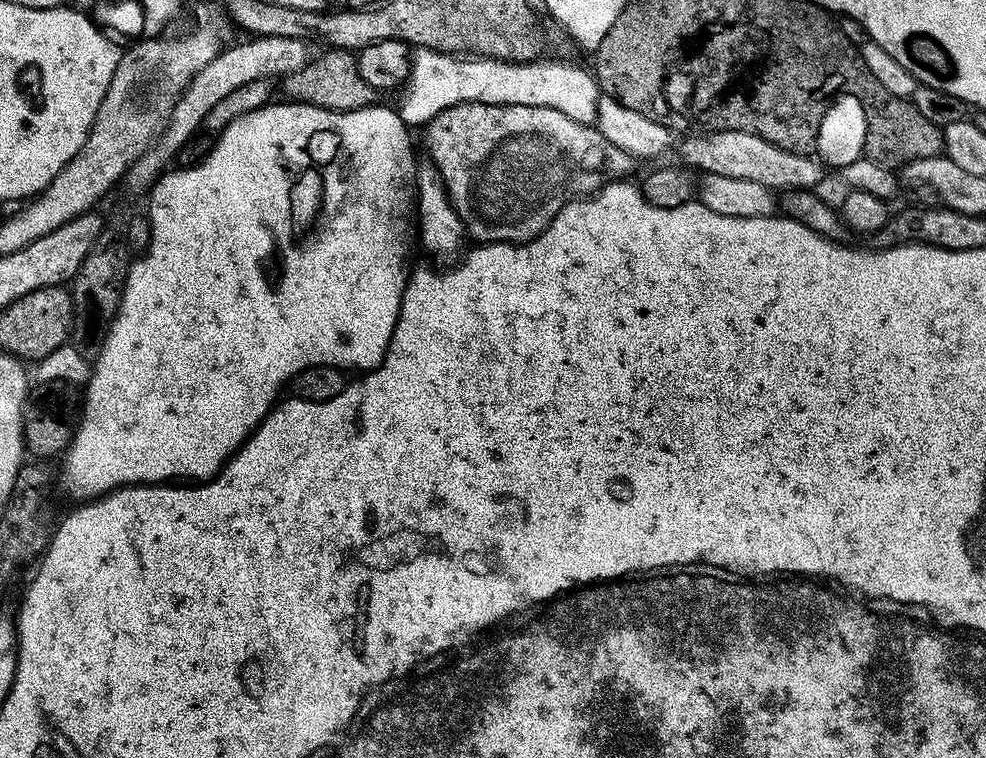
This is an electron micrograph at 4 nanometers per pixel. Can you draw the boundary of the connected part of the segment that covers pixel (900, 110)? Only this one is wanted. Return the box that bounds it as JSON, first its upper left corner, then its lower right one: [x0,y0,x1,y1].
[856,78,945,166]

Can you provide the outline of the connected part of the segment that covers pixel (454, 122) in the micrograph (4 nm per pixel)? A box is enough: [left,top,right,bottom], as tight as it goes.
[423,102,634,244]

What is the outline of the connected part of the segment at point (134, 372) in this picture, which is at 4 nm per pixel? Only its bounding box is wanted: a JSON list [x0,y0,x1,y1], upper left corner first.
[62,102,418,498]

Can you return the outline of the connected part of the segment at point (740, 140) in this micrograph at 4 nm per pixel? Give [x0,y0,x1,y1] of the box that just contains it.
[680,130,824,192]

